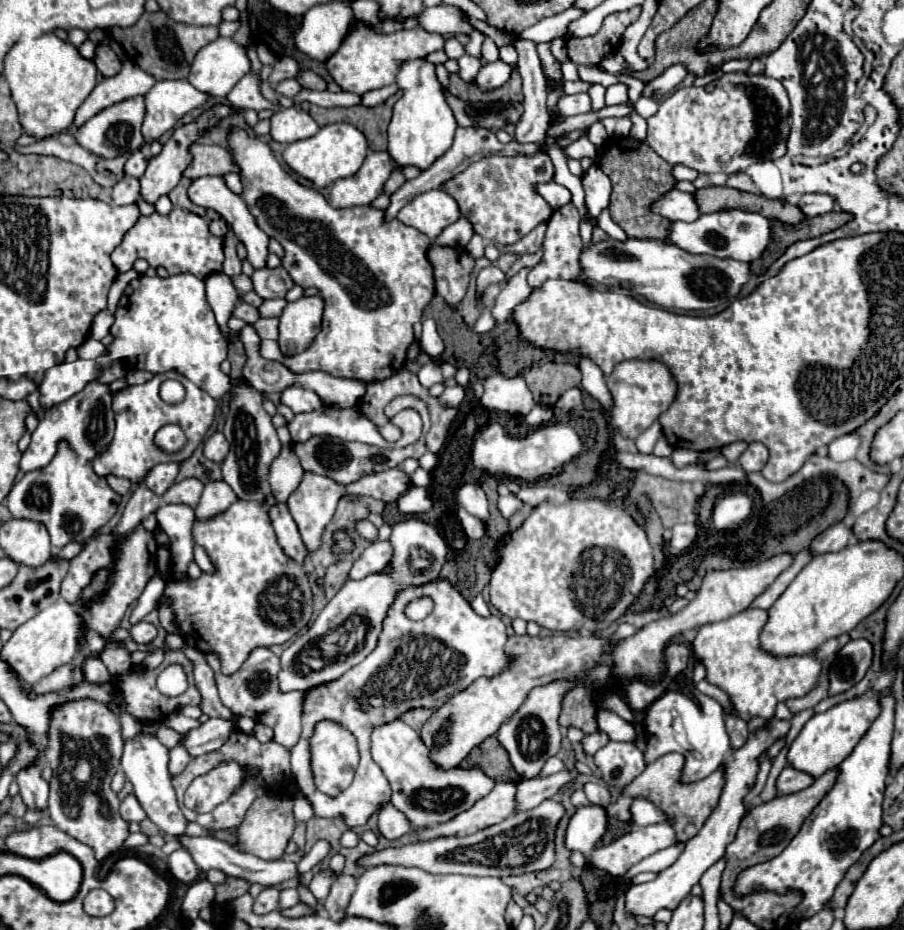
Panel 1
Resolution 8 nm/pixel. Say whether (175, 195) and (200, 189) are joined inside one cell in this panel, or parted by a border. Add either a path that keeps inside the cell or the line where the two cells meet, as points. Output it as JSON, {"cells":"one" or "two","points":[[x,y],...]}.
{"cells":"two","points":[[193,180],[190,188],[187,190],[188,197],[196,205],[218,212],[221,218]]}

